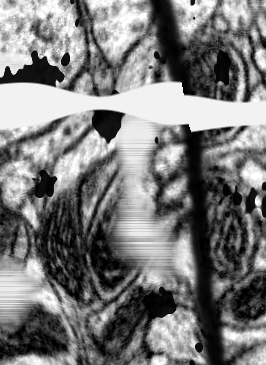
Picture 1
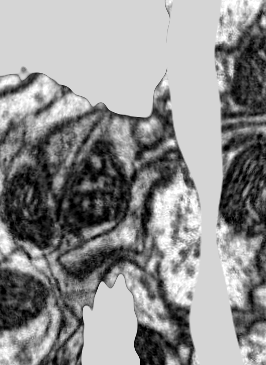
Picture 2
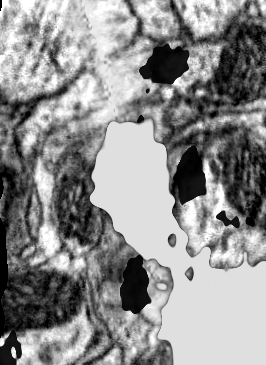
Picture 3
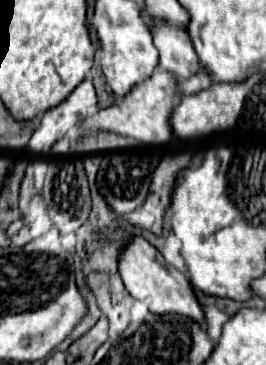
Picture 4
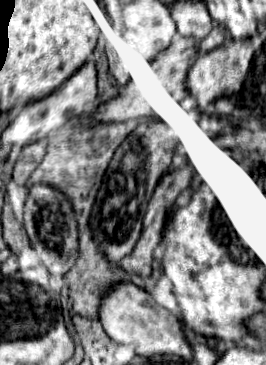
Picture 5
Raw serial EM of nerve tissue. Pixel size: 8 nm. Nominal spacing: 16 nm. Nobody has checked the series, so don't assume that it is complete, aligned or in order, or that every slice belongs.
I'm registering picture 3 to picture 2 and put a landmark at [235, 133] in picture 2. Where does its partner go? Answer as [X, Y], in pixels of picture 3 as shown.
[218, 120]

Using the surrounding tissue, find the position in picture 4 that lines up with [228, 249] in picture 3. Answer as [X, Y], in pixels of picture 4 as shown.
[218, 244]

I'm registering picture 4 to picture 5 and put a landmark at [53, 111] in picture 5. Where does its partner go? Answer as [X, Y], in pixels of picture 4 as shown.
[67, 113]

